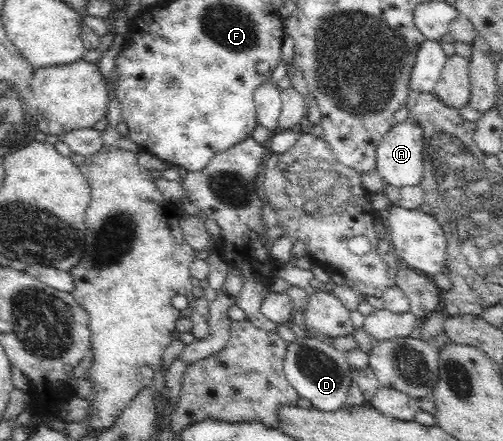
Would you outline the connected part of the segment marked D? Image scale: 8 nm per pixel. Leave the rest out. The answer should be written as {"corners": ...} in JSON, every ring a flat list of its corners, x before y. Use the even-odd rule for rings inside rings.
{"corners":[[305,336,293,343,287,344,287,355,284,359,283,369,289,383,297,393,321,412,335,412,345,406,346,396,353,380,352,368,346,361,346,354,338,351,332,345]]}

